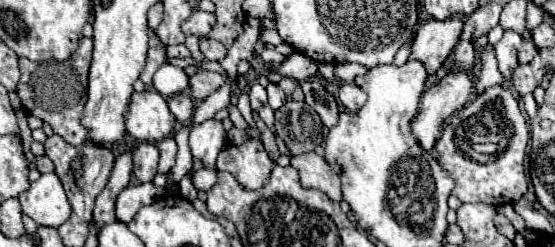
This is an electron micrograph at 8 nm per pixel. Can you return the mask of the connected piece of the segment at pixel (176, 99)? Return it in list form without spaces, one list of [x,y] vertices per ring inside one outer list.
[[[181,93],[181,95],[169,97],[167,103],[169,103],[169,109],[171,109],[171,113],[175,115],[177,121],[185,123],[185,121],[189,121],[193,117],[193,101],[191,101],[191,97]]]

